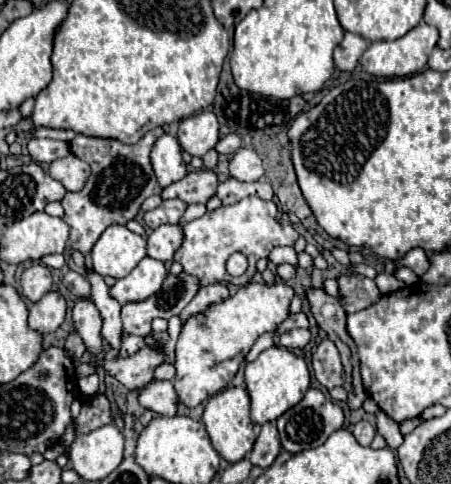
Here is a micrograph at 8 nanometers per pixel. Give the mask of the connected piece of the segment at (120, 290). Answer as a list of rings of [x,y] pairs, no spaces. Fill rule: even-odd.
[[[146,256],[126,278],[120,278],[110,288],[110,294],[120,304],[146,300],[146,298],[150,298],[150,294],[156,294],[160,290],[166,274],[168,272],[164,268],[164,262]]]

